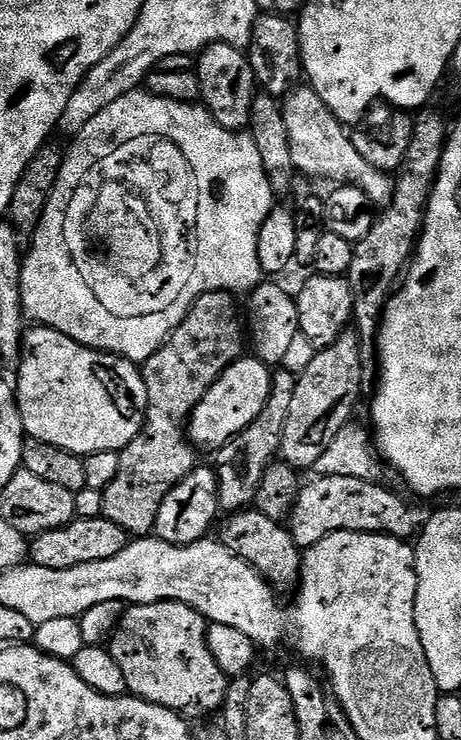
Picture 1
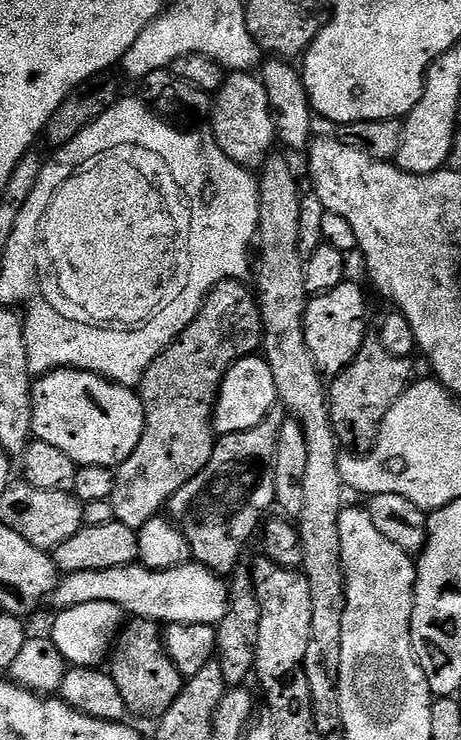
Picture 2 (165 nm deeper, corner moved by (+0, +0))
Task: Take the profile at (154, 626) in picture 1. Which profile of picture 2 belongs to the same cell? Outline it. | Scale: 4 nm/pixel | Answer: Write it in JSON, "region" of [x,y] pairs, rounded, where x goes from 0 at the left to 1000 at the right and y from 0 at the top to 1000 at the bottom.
{"region":[[[286,835],[271,842],[252,861],[252,874],[239,888],[239,911],[265,932],[278,962],[297,962],[304,968],[345,970],[373,958],[373,951],[401,927],[401,915],[393,914],[351,864],[351,849],[336,838]]]}

